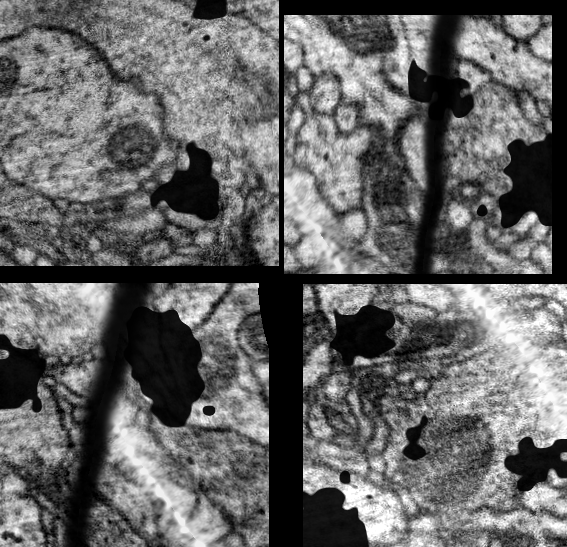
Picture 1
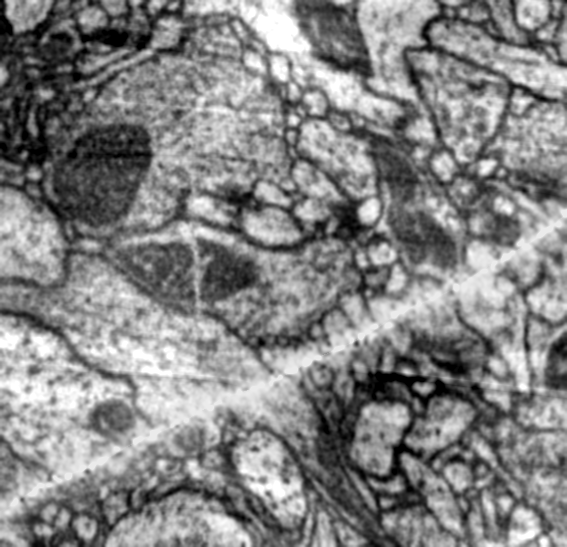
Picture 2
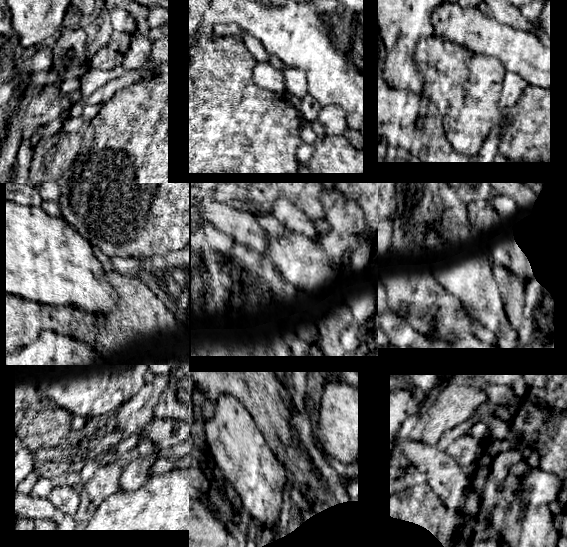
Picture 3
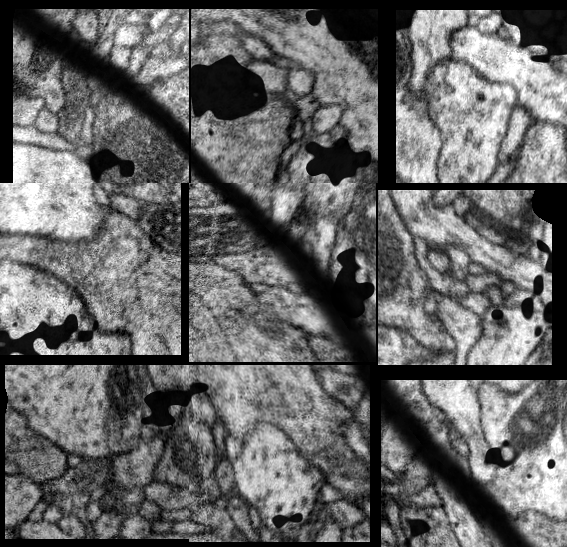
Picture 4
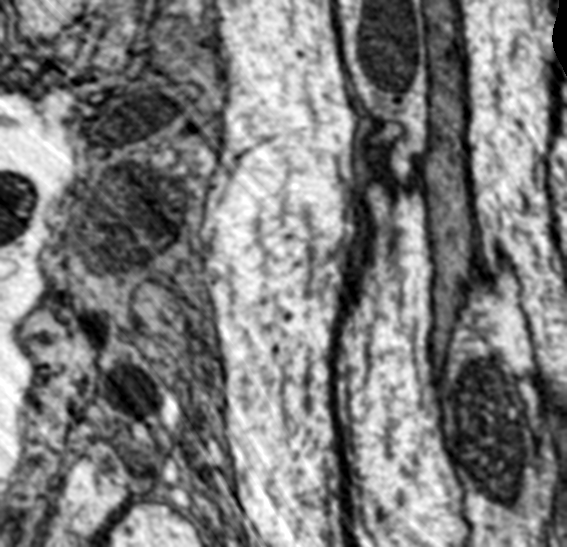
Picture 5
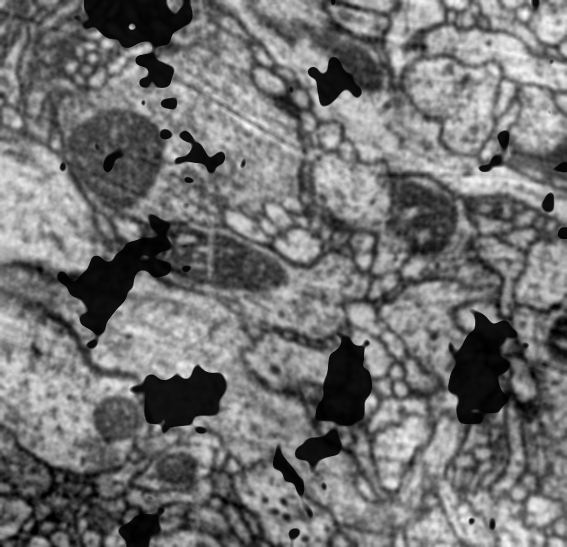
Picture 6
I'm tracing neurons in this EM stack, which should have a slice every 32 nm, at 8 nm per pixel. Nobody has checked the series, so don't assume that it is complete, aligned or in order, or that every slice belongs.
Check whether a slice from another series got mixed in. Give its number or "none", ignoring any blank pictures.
5

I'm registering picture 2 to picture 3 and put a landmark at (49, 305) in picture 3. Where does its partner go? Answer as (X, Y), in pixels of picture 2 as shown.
(0, 287)

